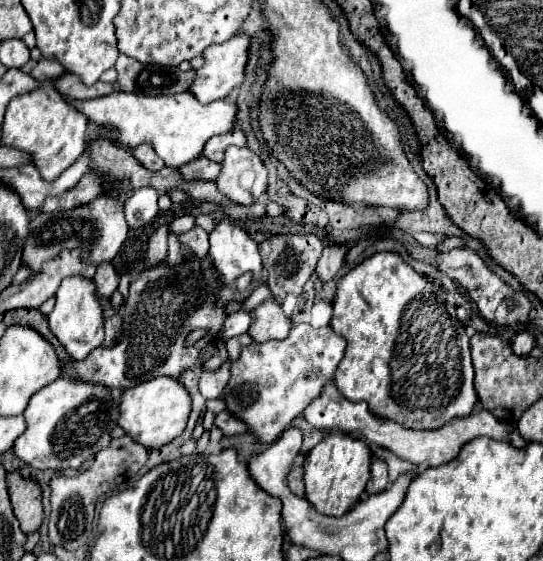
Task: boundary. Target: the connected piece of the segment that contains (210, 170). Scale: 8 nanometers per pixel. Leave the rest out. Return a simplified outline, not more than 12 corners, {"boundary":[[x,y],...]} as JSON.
{"boundary":[[201,158],[181,166],[187,180],[215,180],[221,164]]}

